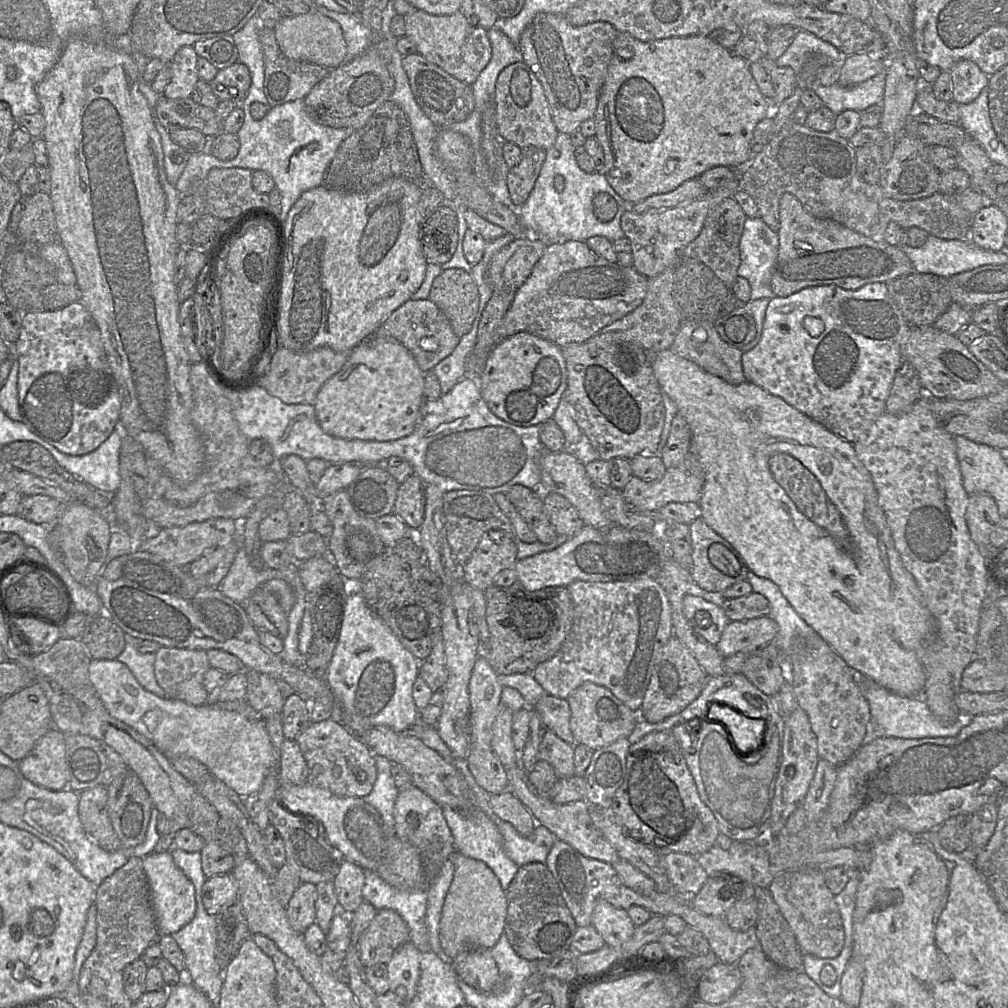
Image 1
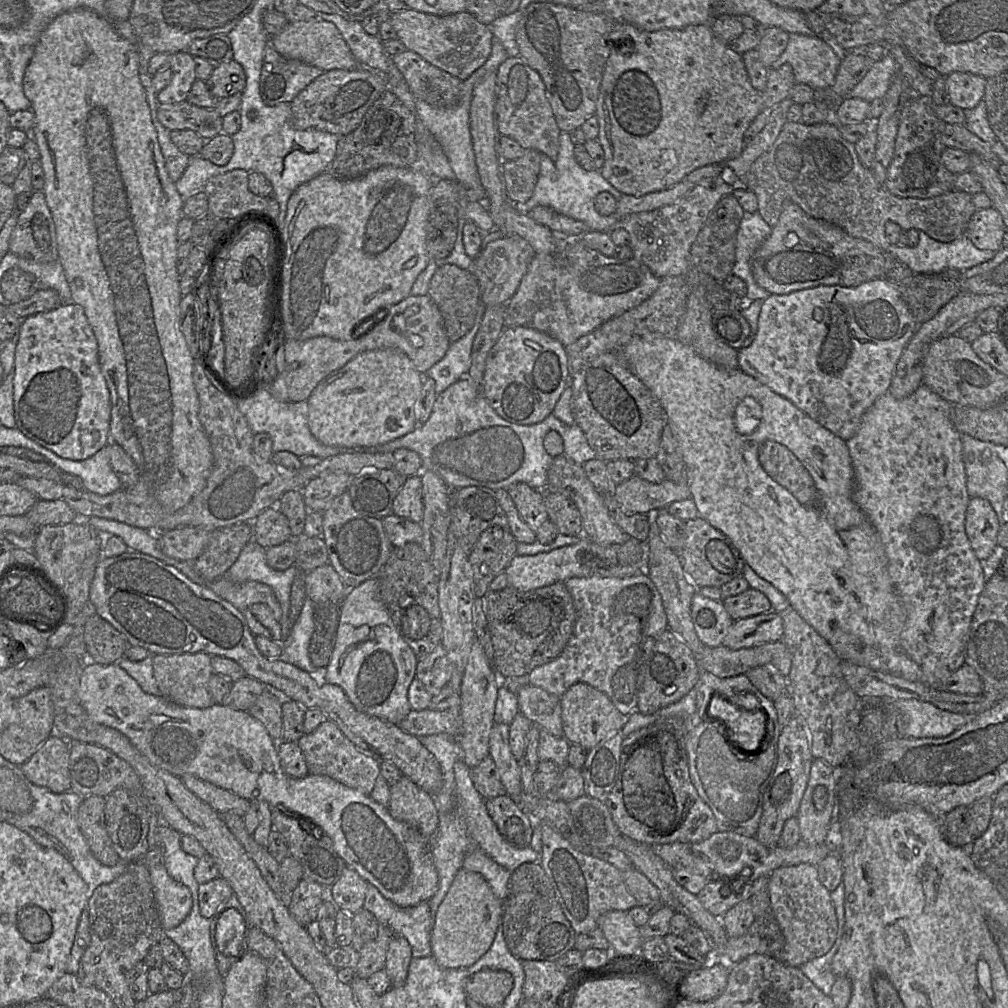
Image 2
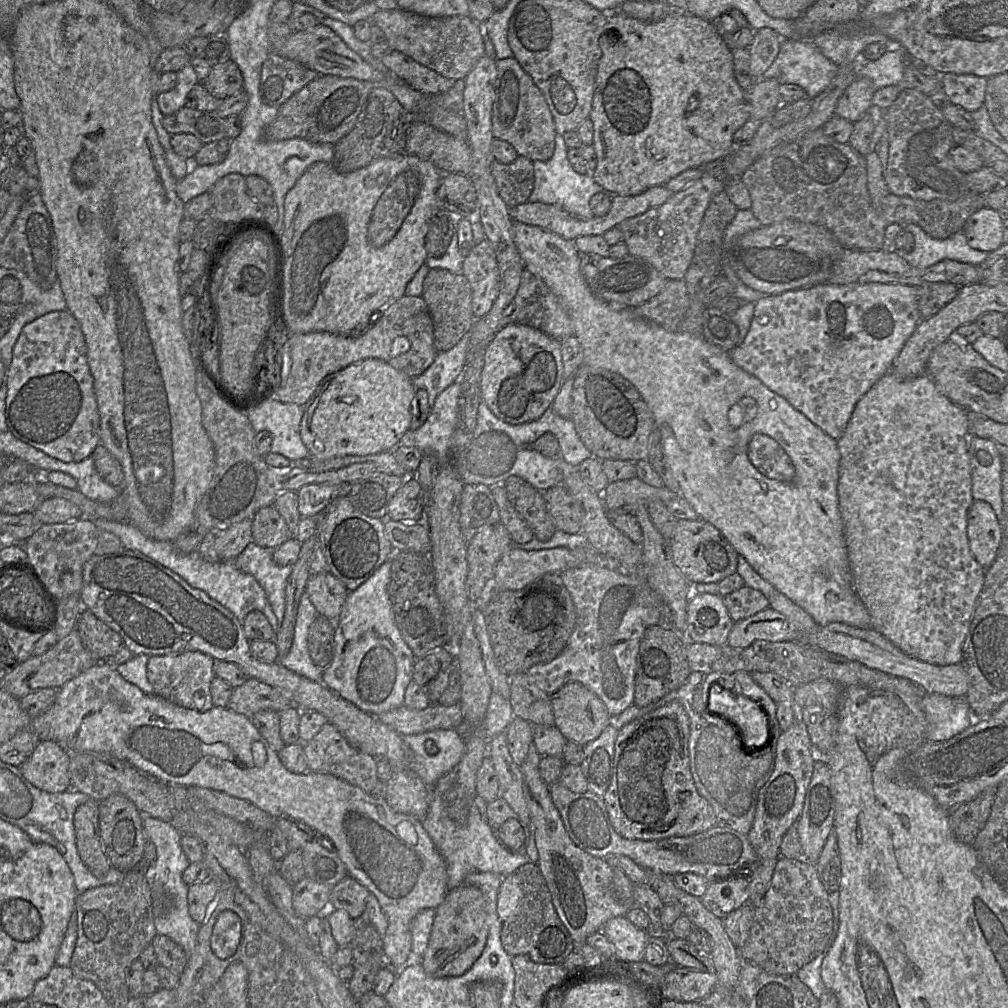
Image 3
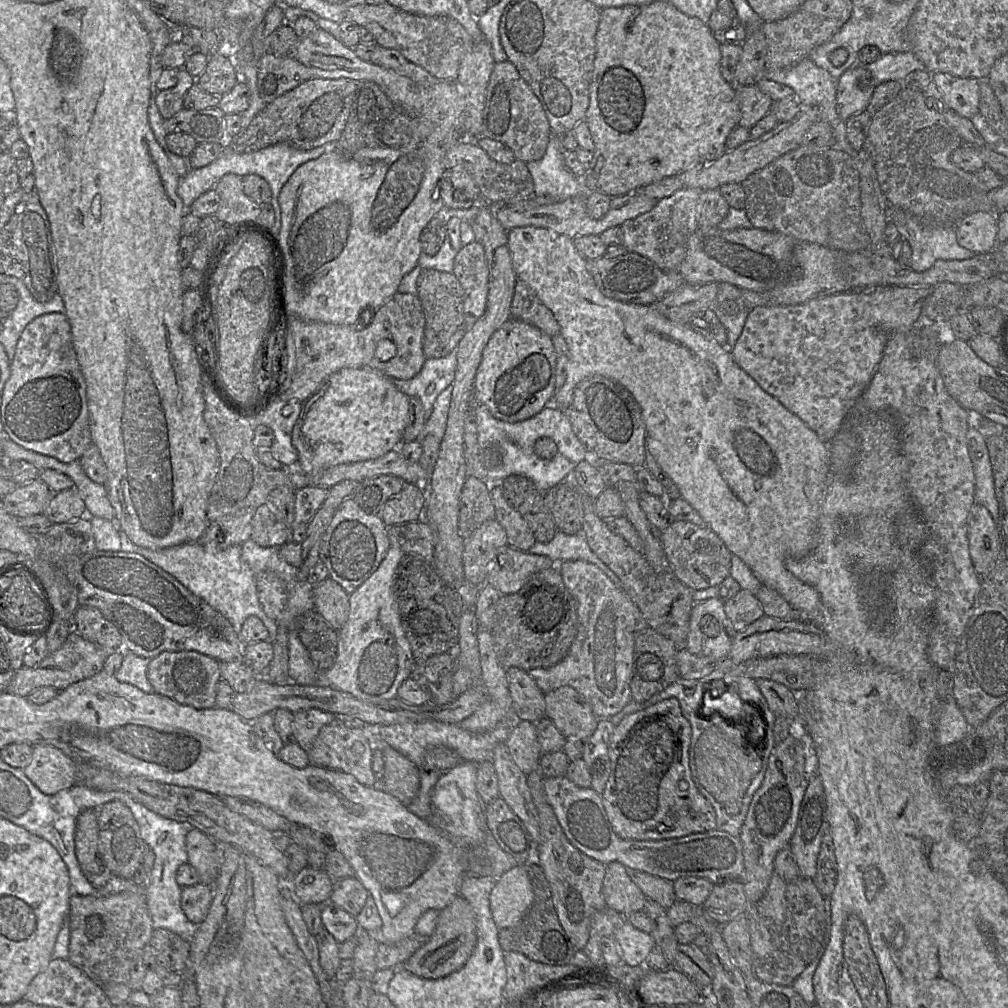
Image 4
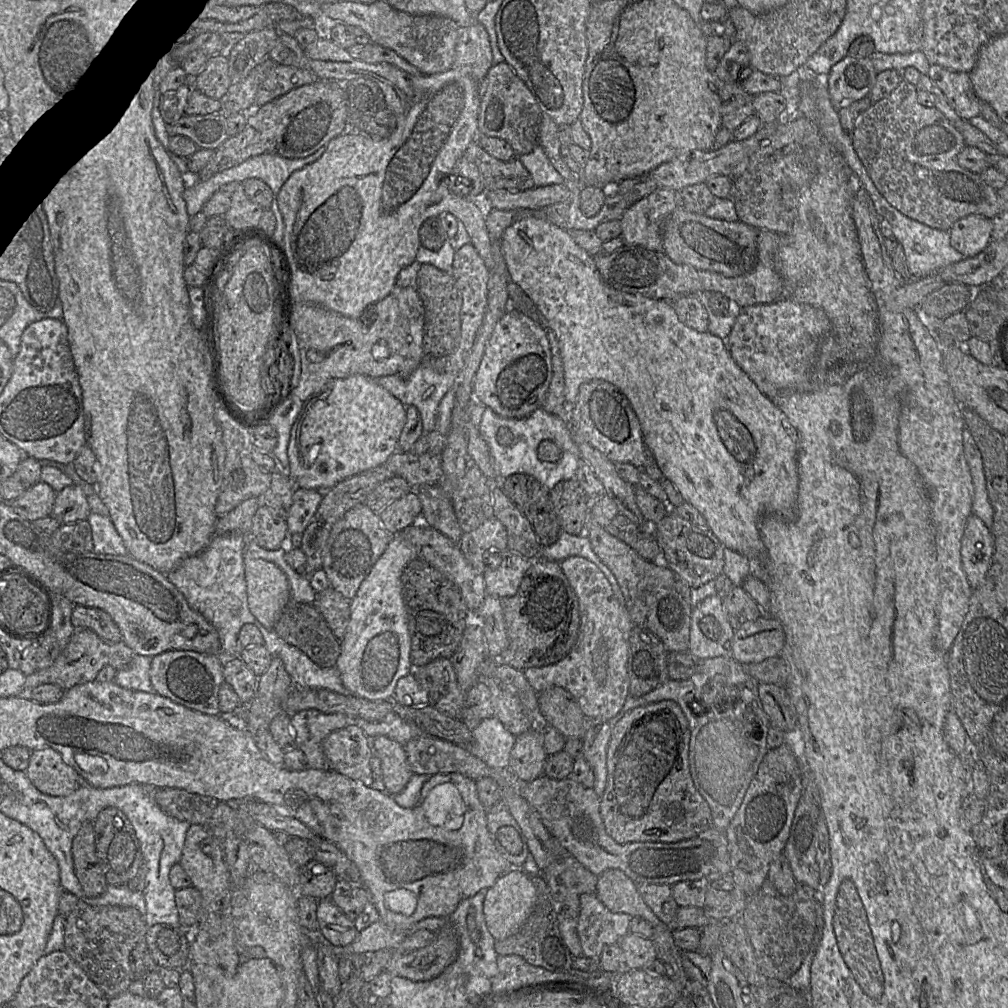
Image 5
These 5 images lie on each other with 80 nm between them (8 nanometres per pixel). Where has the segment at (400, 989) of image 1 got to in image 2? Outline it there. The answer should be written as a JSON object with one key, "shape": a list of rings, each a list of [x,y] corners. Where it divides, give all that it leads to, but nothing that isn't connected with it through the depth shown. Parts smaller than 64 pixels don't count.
{"shape":[[[394,935],[389,943],[385,964],[392,987],[404,986],[412,958],[409,942],[403,936]]]}

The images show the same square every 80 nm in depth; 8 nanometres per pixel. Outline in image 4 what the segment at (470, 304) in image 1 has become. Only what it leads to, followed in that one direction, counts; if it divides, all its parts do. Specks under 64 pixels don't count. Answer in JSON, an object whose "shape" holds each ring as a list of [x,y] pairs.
{"shape":[[[422,269],[417,279],[417,293],[424,316],[423,352],[426,359],[442,358],[456,348],[464,336],[464,290],[453,273]]]}

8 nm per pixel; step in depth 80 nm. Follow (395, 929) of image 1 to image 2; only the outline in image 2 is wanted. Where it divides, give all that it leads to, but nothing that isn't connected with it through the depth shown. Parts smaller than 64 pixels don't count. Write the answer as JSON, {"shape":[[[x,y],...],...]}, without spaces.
{"shape":[[[379,924],[377,937],[355,954],[355,976],[368,979],[375,972],[385,968],[387,950],[393,936],[394,932],[388,926]]]}

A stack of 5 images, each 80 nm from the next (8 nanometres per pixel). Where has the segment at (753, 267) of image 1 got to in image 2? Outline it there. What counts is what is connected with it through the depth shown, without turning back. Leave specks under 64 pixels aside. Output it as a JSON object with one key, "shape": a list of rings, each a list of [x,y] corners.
{"shape":[[[745,212],[736,238],[736,258],[732,275],[741,278],[746,286],[746,302],[765,300],[771,294],[761,288],[753,278],[751,259],[763,242],[769,237],[772,227],[769,226],[758,212]]]}

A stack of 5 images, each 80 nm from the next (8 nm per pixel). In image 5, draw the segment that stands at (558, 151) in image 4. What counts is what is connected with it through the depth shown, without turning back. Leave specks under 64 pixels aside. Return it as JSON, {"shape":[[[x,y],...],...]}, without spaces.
{"shape":[[[536,146],[530,154],[518,156],[517,159],[531,174],[535,188],[566,183],[540,146]]]}

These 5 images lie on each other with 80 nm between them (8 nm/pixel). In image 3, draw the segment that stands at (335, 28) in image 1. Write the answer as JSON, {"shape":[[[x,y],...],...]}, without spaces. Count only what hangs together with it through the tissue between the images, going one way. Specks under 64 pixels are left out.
{"shape":[[[318,23],[304,31],[293,32],[278,52],[280,55],[299,62],[316,71],[319,75],[334,75],[342,78],[379,83],[385,80],[386,75],[374,69],[356,52],[350,49],[345,42],[329,27]]]}

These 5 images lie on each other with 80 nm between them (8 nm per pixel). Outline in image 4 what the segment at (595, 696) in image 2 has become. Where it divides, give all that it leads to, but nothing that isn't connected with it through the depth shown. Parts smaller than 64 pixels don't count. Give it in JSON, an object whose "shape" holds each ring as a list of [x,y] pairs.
{"shape":[[[570,686],[560,687],[545,694],[546,718],[550,719],[567,739],[587,740],[596,730],[599,718],[586,699]]]}

